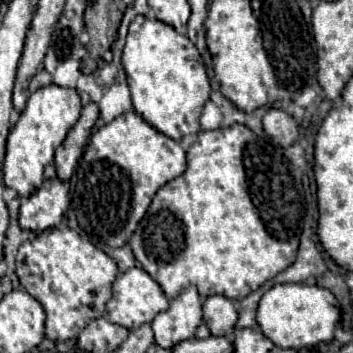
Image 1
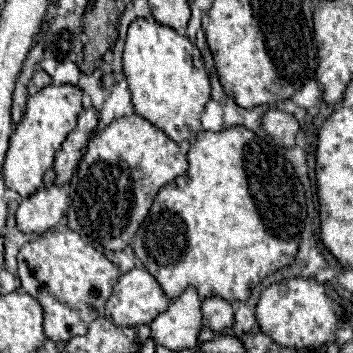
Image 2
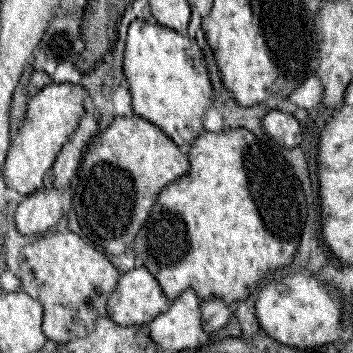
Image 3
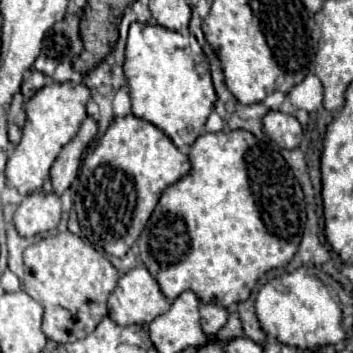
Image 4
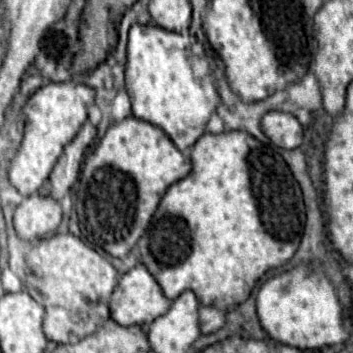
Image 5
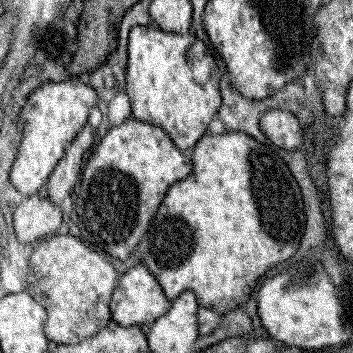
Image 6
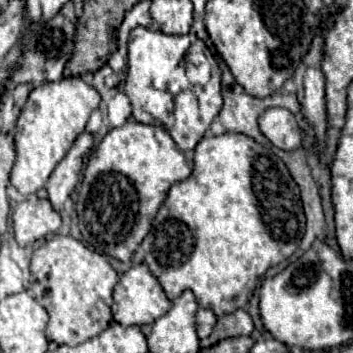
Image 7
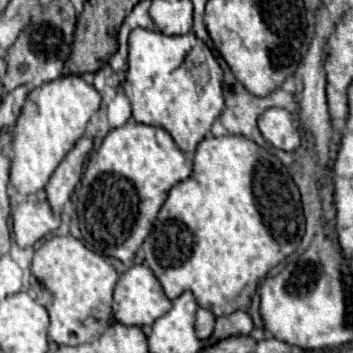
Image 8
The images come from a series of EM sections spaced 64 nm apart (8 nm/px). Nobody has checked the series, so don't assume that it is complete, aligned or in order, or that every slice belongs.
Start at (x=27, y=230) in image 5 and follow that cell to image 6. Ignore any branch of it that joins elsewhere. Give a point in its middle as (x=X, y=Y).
(x=37, y=216)

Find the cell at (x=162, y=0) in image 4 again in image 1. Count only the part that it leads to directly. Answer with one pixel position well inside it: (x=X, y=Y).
(x=169, y=3)

